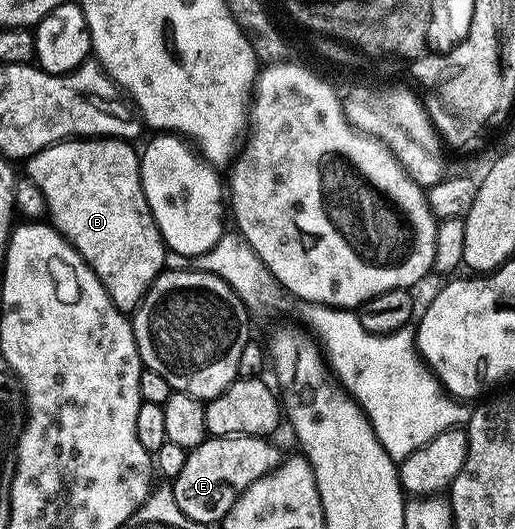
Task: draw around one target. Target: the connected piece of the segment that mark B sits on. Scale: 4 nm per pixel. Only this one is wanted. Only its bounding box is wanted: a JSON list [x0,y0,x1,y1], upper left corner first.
[24,138,166,314]

